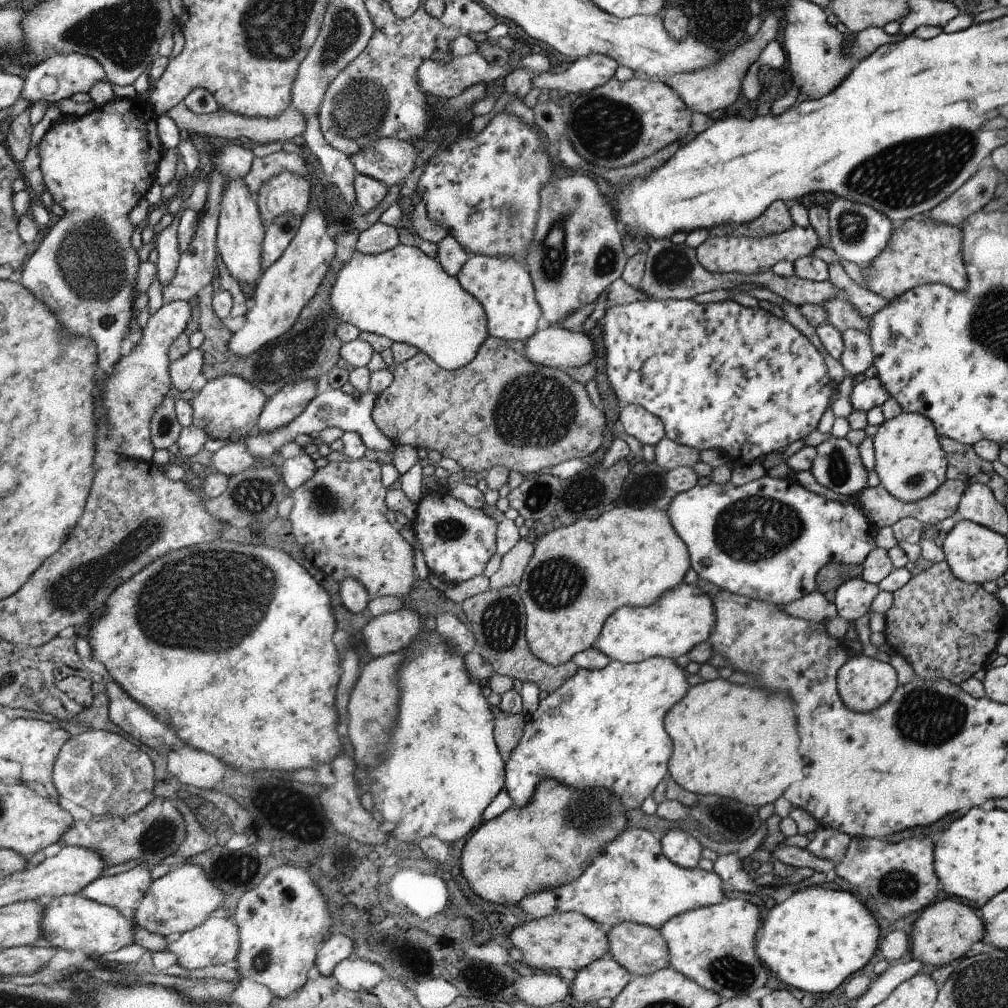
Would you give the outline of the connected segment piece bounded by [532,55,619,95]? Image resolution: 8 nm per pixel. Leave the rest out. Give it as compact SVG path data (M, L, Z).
M604 55L580 56L562 73L546 72L538 74L532 82L533 87L548 89L561 88L574 94L591 91L606 84L612 77L619 64L612 58Z

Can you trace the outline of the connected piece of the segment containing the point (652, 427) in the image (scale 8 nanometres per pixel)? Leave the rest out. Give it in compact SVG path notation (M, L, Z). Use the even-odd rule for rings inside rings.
M623 404L618 424L626 434L630 434L642 444L654 446L665 437L664 423L640 405Z

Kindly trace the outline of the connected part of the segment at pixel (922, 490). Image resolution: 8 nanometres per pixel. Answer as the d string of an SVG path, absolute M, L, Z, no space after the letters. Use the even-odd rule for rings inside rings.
M901 413L883 422L874 436L875 470L882 485L902 502L929 497L946 480L947 456L934 423L923 414Z

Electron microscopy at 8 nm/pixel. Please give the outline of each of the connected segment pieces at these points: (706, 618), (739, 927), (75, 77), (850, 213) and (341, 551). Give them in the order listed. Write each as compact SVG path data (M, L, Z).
M688 583L678 584L650 606L625 606L615 611L602 626L601 636L592 648L600 649L611 660L628 664L655 656L676 659L688 654L696 644L709 640L716 618L712 595Z
M724 898L717 905L671 918L659 929L671 952L671 967L699 985L712 989L724 1001L749 997L750 992L768 987L771 972L755 951L755 937L762 920L758 907L740 898Z
M78 52L69 55L50 54L46 60L38 62L34 66L29 66L27 69L28 73L24 79L25 88L22 89L20 98L32 101L46 99L50 103L54 103L62 100L62 98L70 98L76 92L90 92L92 86L98 84L98 82L104 82L105 80L110 83L109 76L102 63Z
M841 196L834 198L827 210L829 212L828 246L834 249L836 254L864 268L874 260L876 254L886 248L893 229L891 220L883 212Z
M365 457L348 461L332 461L326 467L320 467L316 474L302 486L290 491L294 498L294 508L290 513L290 522L296 534L296 540L304 546L304 552L310 560L320 564L326 574L342 582L348 577L358 577L369 590L372 598L378 596L408 596L414 590L414 553L411 540L405 539L399 530L392 528L386 520L386 488L380 482L380 466Z

